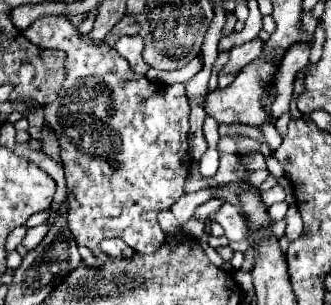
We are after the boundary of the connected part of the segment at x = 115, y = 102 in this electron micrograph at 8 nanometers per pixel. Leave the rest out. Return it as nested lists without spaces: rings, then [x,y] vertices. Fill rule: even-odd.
[[[43,16],[21,32],[29,42],[43,48],[65,50],[65,80],[55,102],[45,106],[45,126],[57,136],[67,178],[67,230],[79,246],[97,248],[103,238],[119,236],[135,252],[151,254],[165,244],[165,232],[157,226],[157,214],[169,210],[181,196],[189,176],[191,156],[187,146],[189,102],[185,84],[159,86],[143,74],[135,74],[129,64],[105,42],[93,42],[79,34],[63,16]]]

